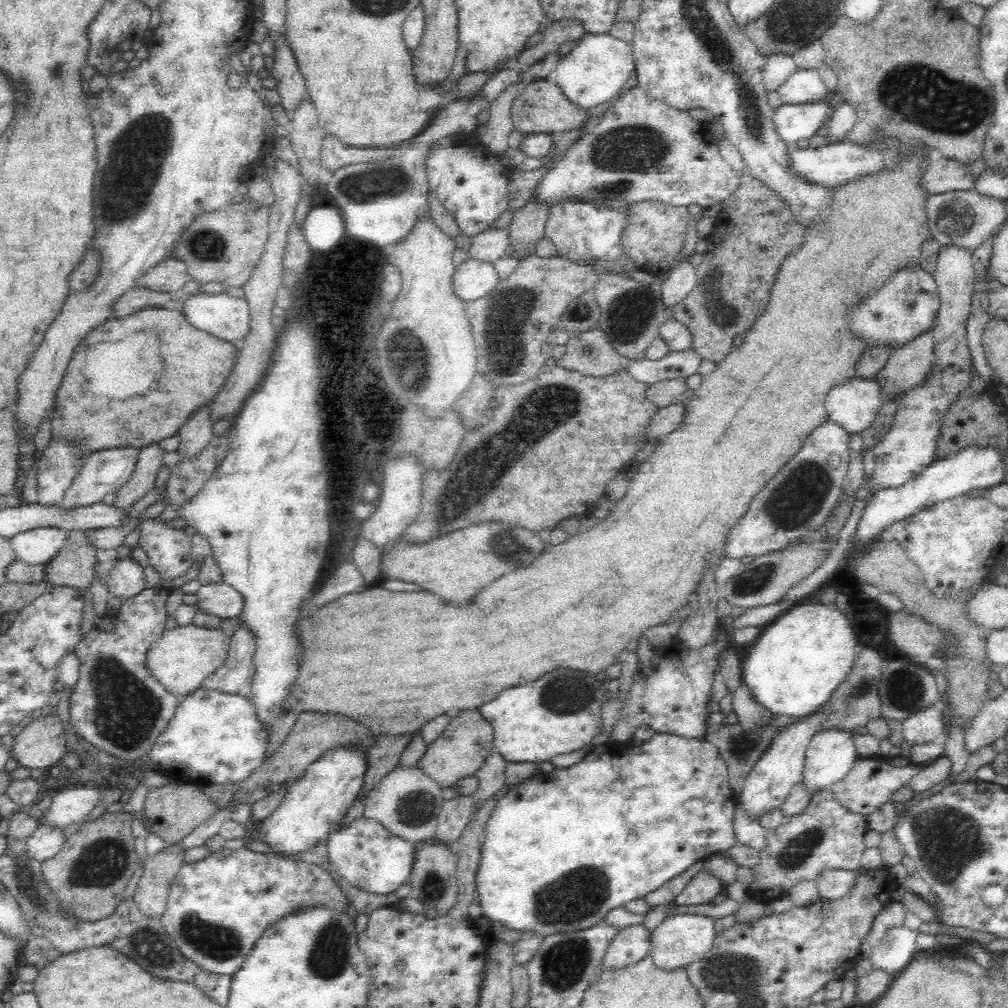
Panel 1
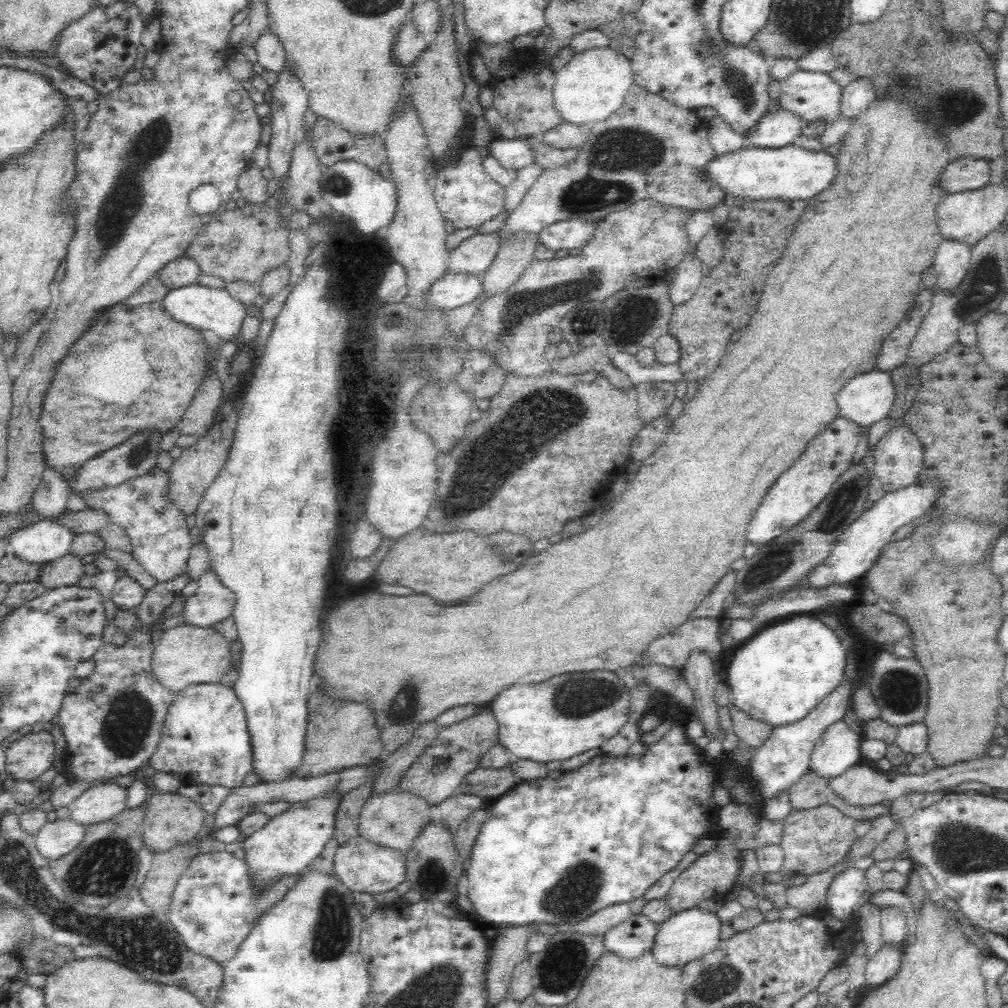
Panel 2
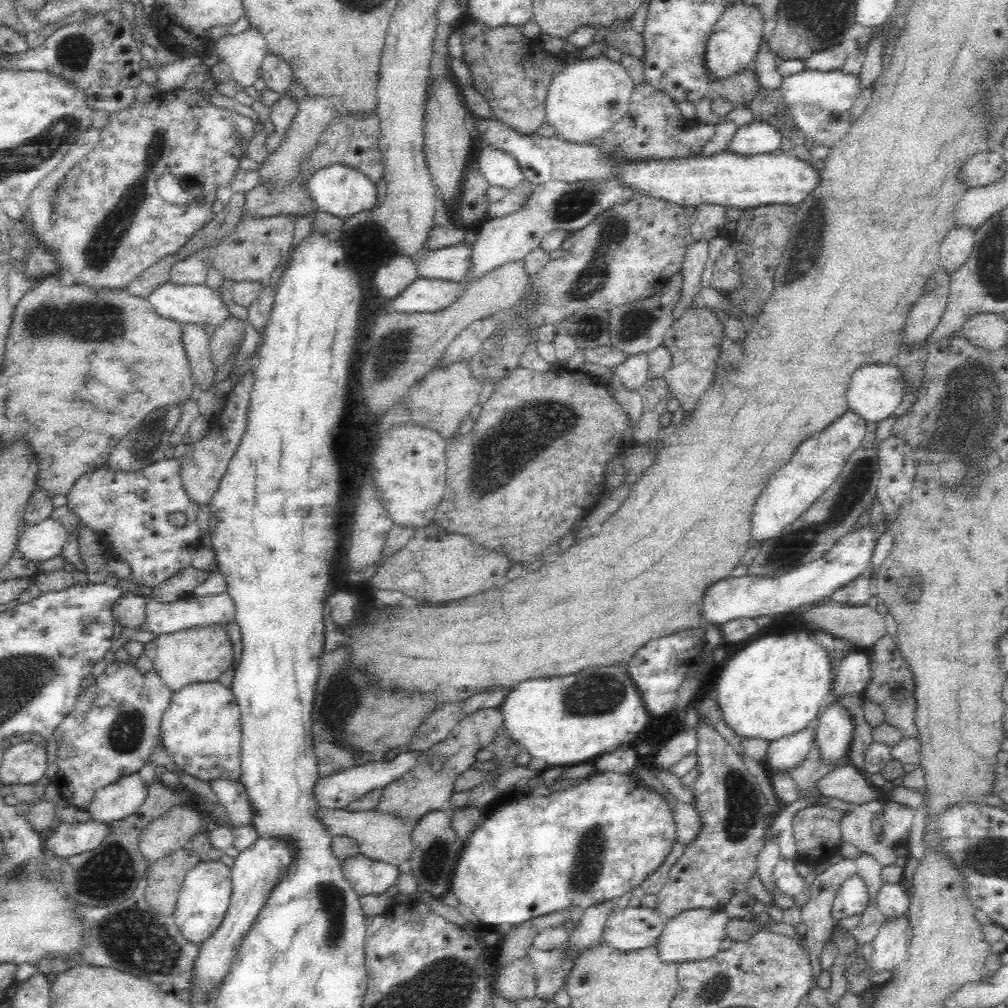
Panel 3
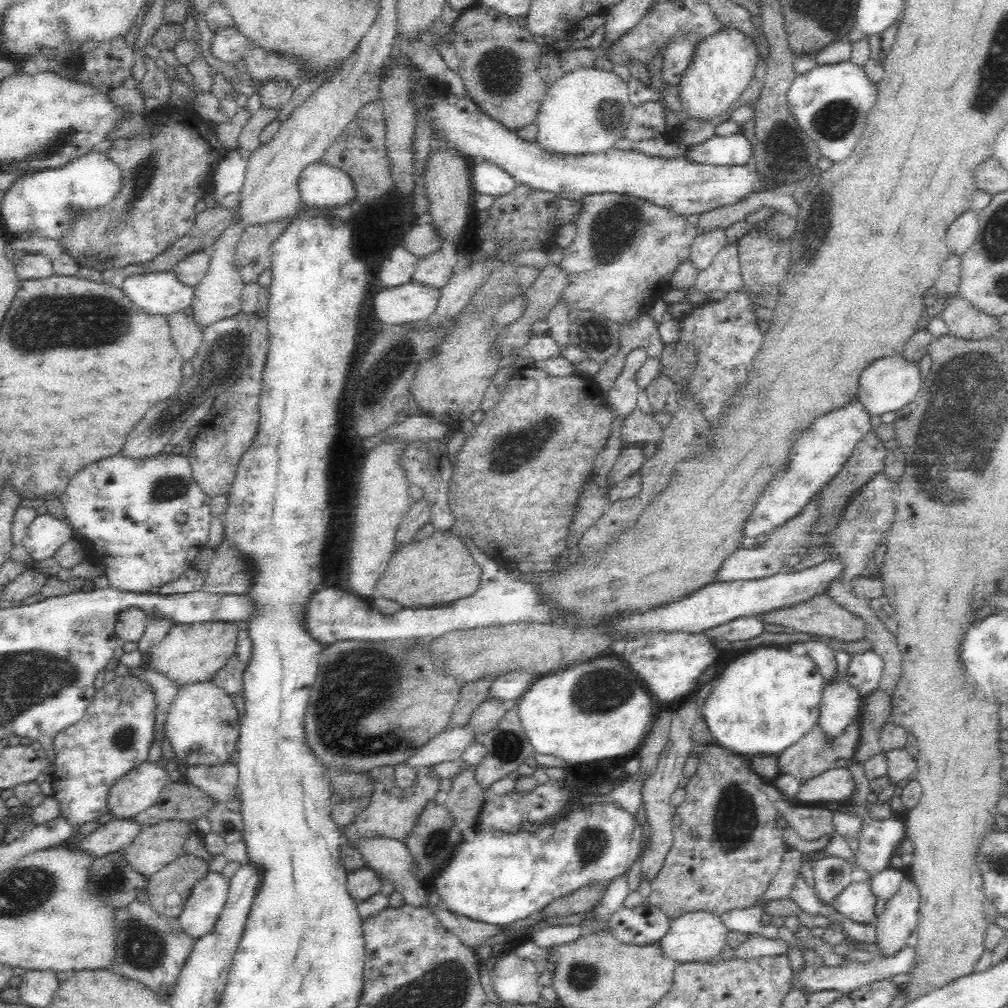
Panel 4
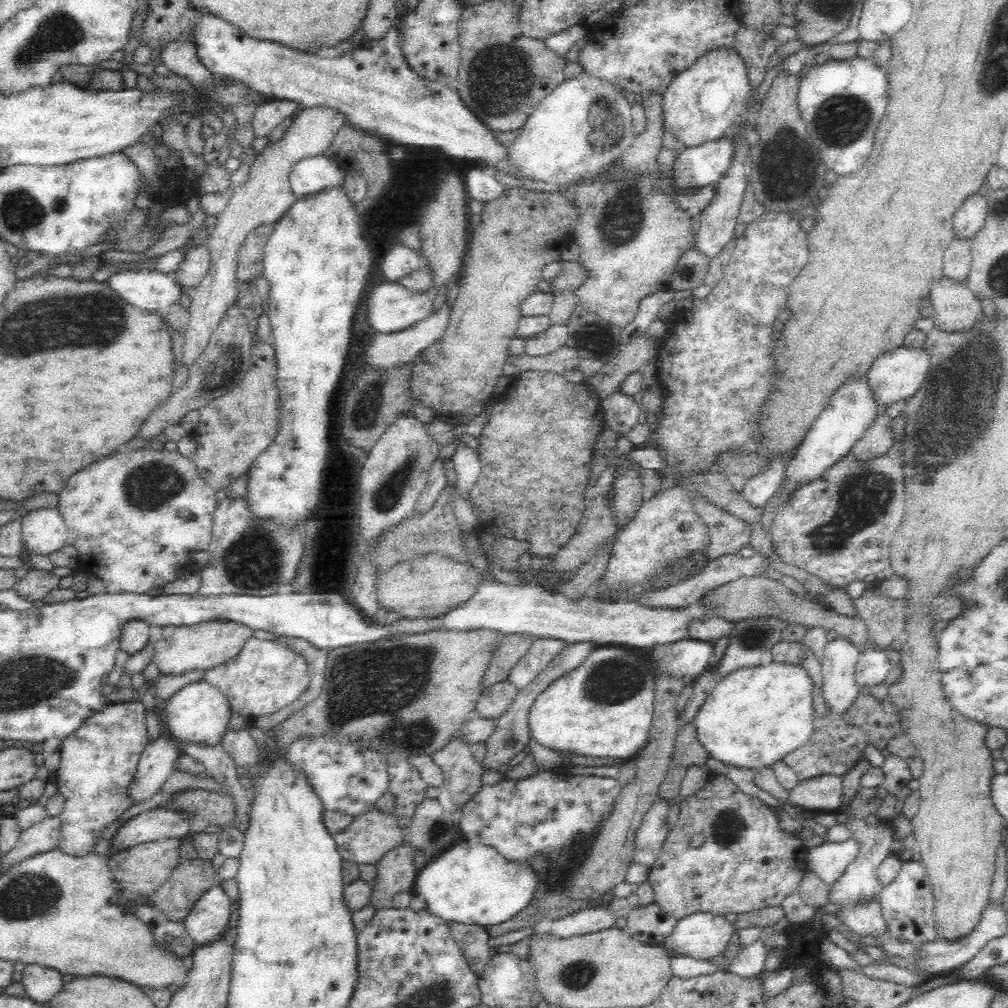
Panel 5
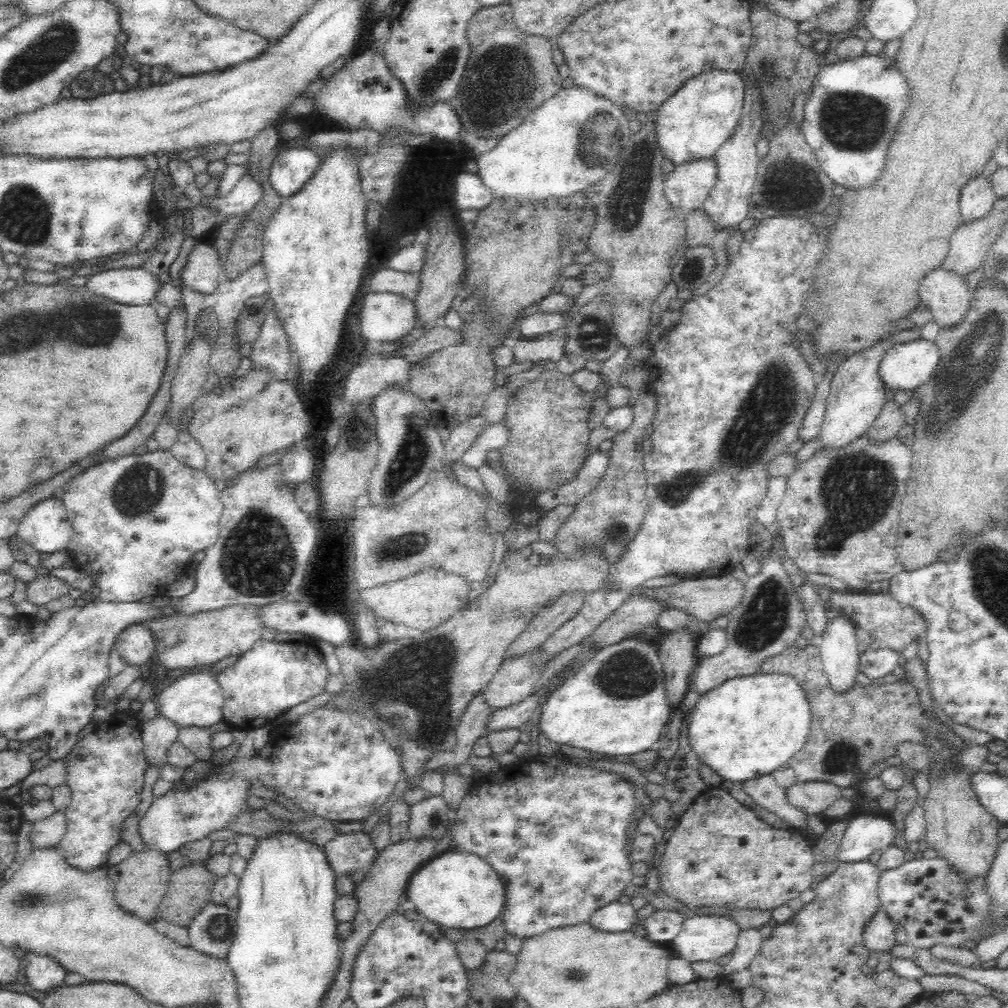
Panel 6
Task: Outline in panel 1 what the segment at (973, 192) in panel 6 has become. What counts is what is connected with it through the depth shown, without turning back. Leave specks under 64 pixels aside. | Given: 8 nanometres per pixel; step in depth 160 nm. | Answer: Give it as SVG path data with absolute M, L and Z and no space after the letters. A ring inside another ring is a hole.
M955 245L942 246L933 276L938 285L941 306L931 328L933 357L922 382L905 392L897 401L892 424L876 444L873 476L881 488L902 486L931 462L938 459L938 440L942 420L960 394L975 382L975 367L968 346L968 318L974 296L975 271L972 255Z

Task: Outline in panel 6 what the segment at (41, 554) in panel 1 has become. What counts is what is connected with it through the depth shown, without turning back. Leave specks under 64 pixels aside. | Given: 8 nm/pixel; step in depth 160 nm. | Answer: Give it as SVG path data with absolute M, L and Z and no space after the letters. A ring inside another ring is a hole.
M54 496L38 502L20 520L17 534L39 553L58 552L67 548L72 527L63 499Z

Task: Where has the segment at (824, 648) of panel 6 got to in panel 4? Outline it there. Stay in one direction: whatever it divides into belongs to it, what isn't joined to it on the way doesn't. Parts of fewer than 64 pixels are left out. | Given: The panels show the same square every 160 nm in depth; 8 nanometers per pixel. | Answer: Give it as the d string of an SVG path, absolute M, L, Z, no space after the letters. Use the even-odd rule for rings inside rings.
M844 650L835 652L838 667L838 682L825 684L820 702L818 729L834 741L844 735L847 729L860 717L864 696L860 696L847 683L846 670L851 659L850 653Z

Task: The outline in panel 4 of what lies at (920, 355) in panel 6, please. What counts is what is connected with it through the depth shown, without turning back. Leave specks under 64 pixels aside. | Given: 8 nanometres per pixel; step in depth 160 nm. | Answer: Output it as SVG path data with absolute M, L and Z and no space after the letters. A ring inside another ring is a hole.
M884 356L864 368L857 388L857 402L864 407L870 417L896 412L914 400L922 383L918 364L906 362L902 356Z

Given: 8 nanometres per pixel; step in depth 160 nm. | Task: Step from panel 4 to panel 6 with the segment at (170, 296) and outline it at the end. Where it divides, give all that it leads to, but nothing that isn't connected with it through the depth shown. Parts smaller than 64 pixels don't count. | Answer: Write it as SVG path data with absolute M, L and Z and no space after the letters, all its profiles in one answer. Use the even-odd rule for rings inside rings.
M139 267L98 272L86 282L93 292L129 306L150 306L162 284L158 276Z

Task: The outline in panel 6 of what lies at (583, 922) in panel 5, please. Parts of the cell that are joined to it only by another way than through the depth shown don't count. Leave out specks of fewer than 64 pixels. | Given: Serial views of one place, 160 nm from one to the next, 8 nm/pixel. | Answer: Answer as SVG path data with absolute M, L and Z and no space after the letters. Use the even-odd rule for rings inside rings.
M610 901L597 908L585 920L592 928L602 932L624 932L636 930L638 916L631 903L622 904L620 901Z

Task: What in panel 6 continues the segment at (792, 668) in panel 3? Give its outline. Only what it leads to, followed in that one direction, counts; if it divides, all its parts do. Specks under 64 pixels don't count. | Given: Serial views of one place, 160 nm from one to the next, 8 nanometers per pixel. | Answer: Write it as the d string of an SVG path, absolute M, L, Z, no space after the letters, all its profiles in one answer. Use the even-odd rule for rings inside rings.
M756 672L751 675L736 675L731 679L725 680L722 684L712 688L701 695L694 706L694 713L691 717L691 722L687 730L690 747L698 754L699 760L702 764L710 766L720 777L730 782L745 782L746 780L756 779L764 775L771 775L777 768L784 767L788 764L789 760L795 756L808 741L808 735L811 732L812 712L810 708L810 701L806 696L806 691L802 687L802 683L798 677L790 675L790 673L783 672Z

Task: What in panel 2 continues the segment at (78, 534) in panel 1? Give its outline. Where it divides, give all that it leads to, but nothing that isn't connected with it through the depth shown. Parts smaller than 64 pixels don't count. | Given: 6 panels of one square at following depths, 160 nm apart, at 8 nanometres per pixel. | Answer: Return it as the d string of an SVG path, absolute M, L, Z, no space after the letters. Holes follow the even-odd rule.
M66 553L45 563L37 580L47 589L75 585L85 575L84 566L80 555Z

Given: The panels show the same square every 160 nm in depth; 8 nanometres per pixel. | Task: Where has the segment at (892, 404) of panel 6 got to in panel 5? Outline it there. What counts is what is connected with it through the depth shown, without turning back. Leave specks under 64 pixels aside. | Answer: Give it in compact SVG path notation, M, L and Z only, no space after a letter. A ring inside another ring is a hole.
M884 414L876 417L876 420L867 428L864 436L851 448L849 456L859 462L868 462L880 456L887 456L891 444L894 443L892 435L894 431L890 427L891 418Z

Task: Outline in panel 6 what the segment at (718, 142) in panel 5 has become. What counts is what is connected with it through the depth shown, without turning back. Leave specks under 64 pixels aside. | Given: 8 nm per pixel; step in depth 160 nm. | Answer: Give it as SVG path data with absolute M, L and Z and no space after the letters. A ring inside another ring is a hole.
M714 155L674 165L665 178L664 193L672 205L688 211L701 208L718 178Z

